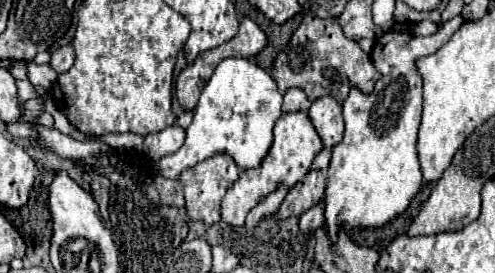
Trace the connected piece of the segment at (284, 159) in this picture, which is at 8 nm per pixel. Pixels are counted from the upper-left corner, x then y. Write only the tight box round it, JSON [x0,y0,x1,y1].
[222,111,322,227]

